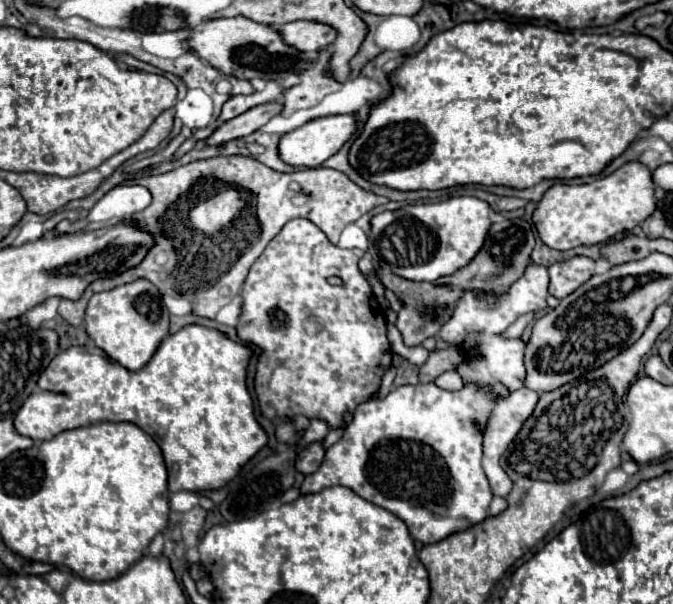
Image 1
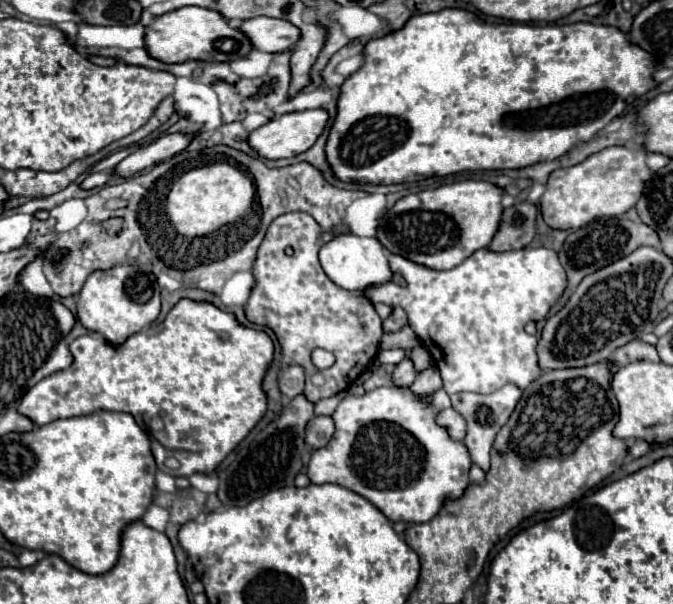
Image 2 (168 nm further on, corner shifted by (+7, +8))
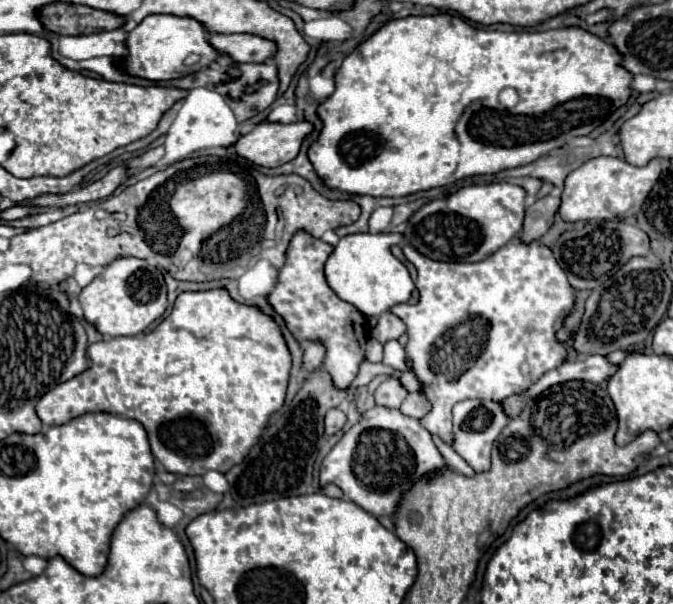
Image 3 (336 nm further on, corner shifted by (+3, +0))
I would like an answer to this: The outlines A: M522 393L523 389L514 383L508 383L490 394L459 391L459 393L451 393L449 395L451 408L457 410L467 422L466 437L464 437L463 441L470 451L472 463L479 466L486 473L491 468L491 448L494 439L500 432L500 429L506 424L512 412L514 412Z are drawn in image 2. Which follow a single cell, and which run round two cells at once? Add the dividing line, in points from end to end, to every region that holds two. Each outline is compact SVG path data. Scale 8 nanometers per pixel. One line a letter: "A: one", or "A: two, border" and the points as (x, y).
A: one

